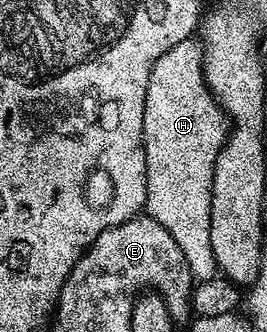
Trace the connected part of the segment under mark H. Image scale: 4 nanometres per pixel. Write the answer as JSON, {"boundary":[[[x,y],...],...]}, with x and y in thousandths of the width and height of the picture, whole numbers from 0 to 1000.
{"boundary":[[[700,111],[682,130],[652,130],[562,214],[562,250],[547,262],[547,322],[532,346],[532,407],[547,467],[547,599],[539,630],[622,696],[637,696],[652,732],[682,744],[697,792],[738,849],[813,831],[801,756],[787,744],[787,611],[801,503],[831,443],[854,425],[861,367],[839,325],[779,268],[764,235],[764,142],[745,120]]]}

